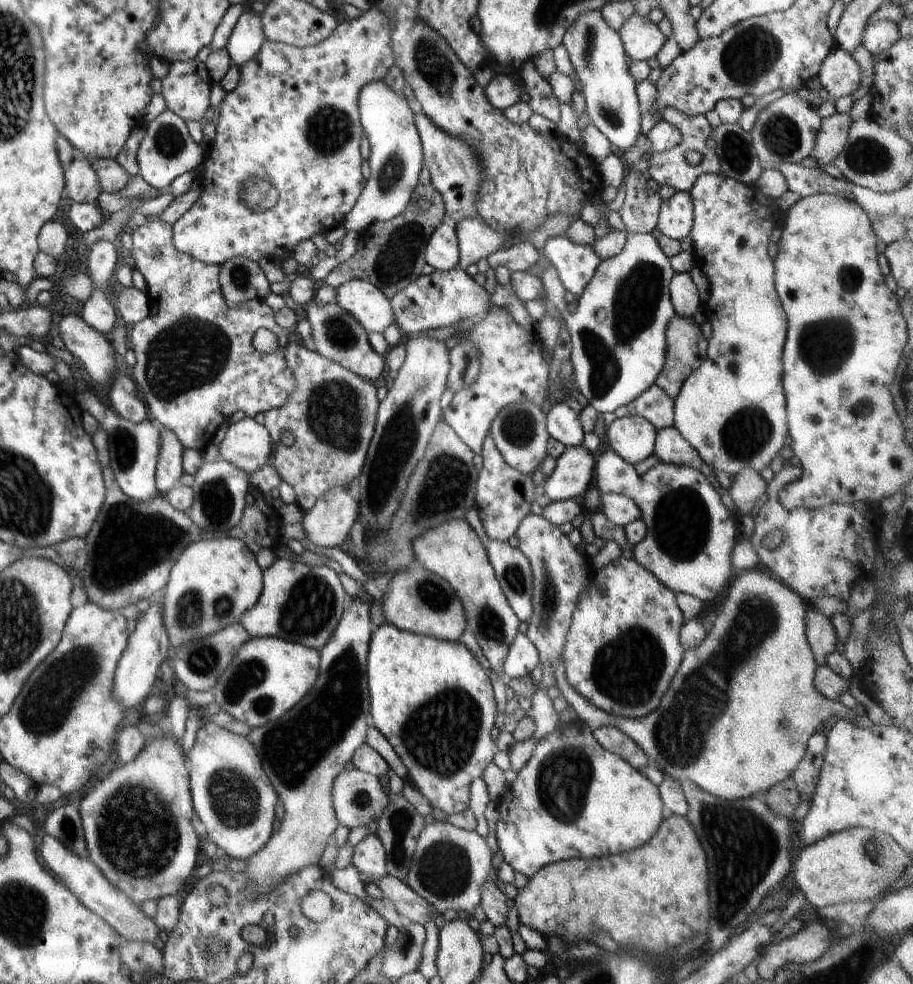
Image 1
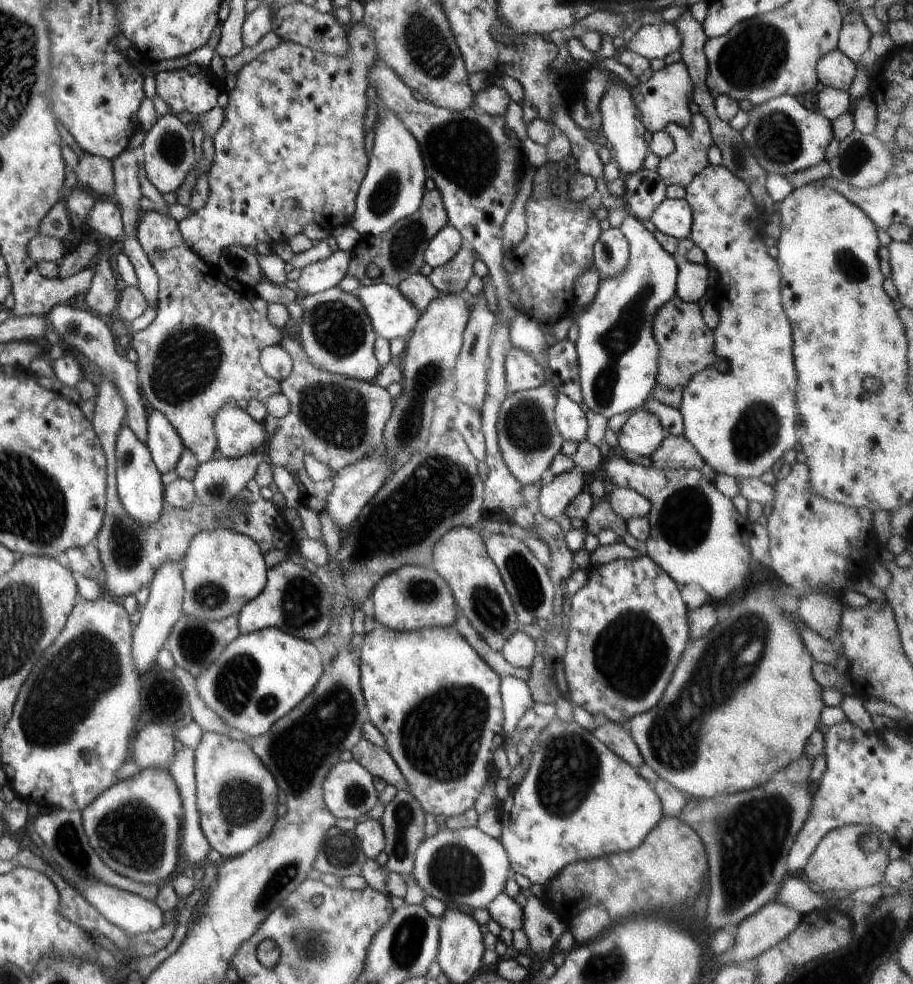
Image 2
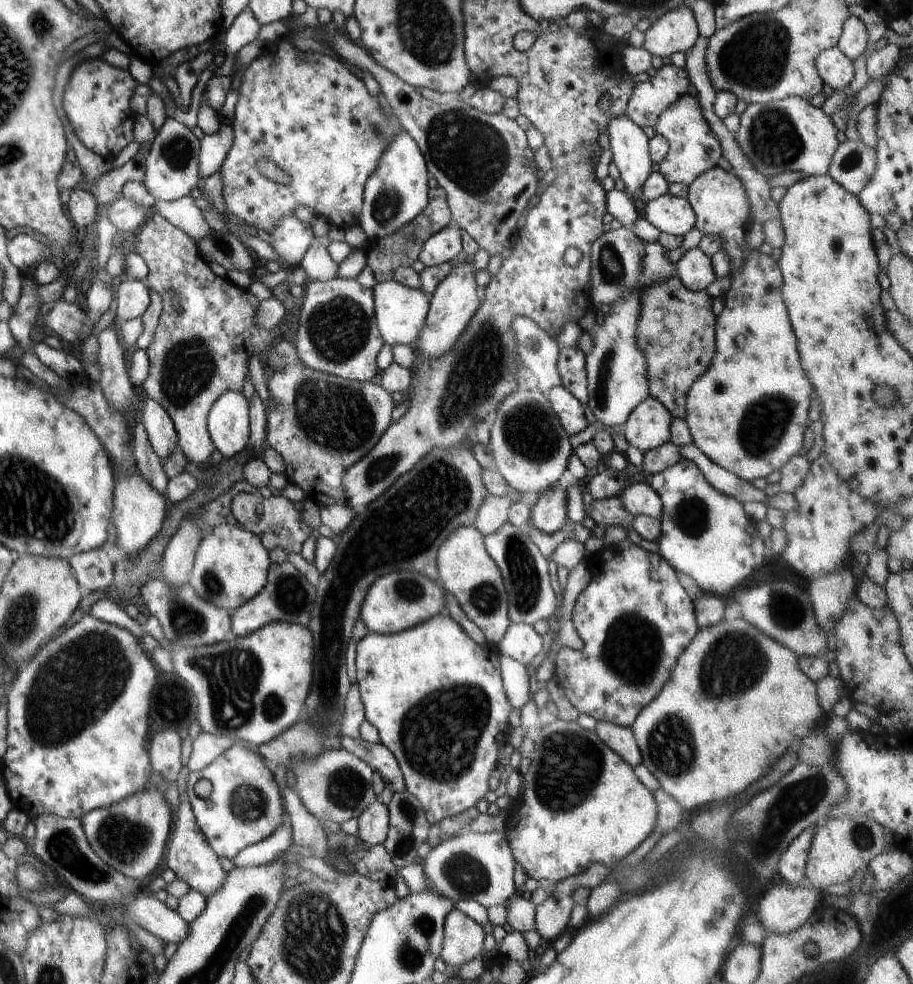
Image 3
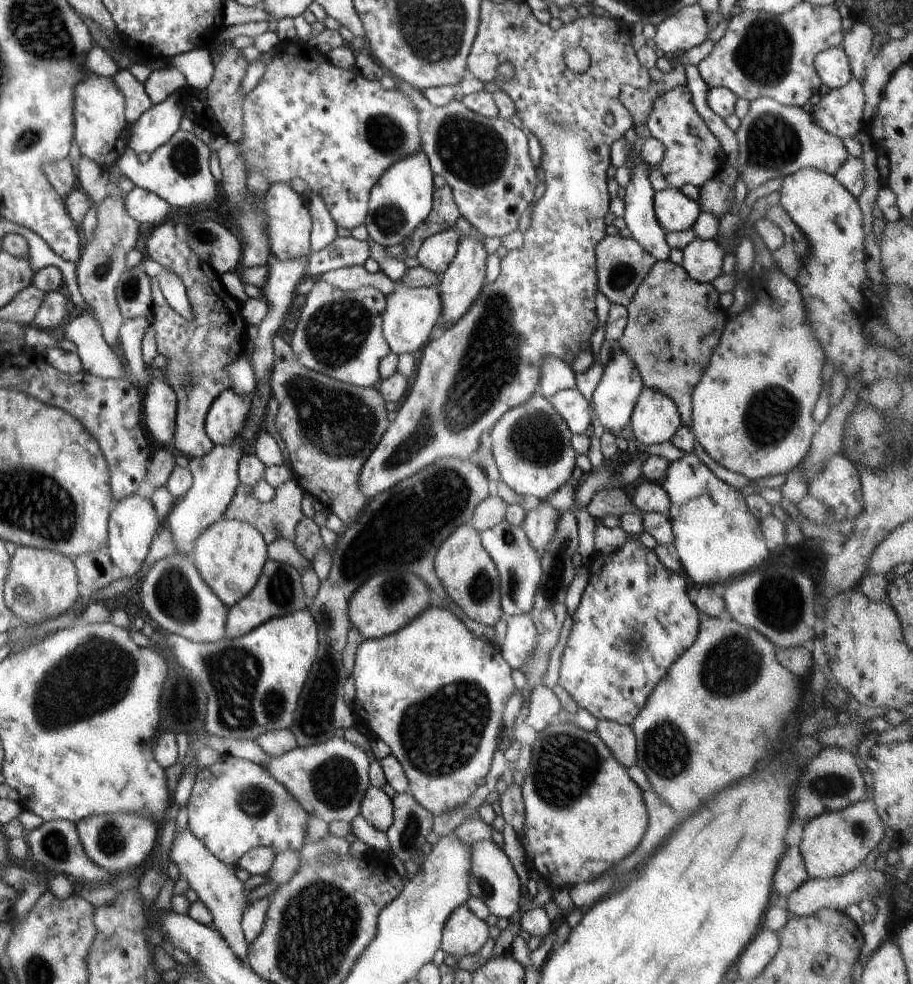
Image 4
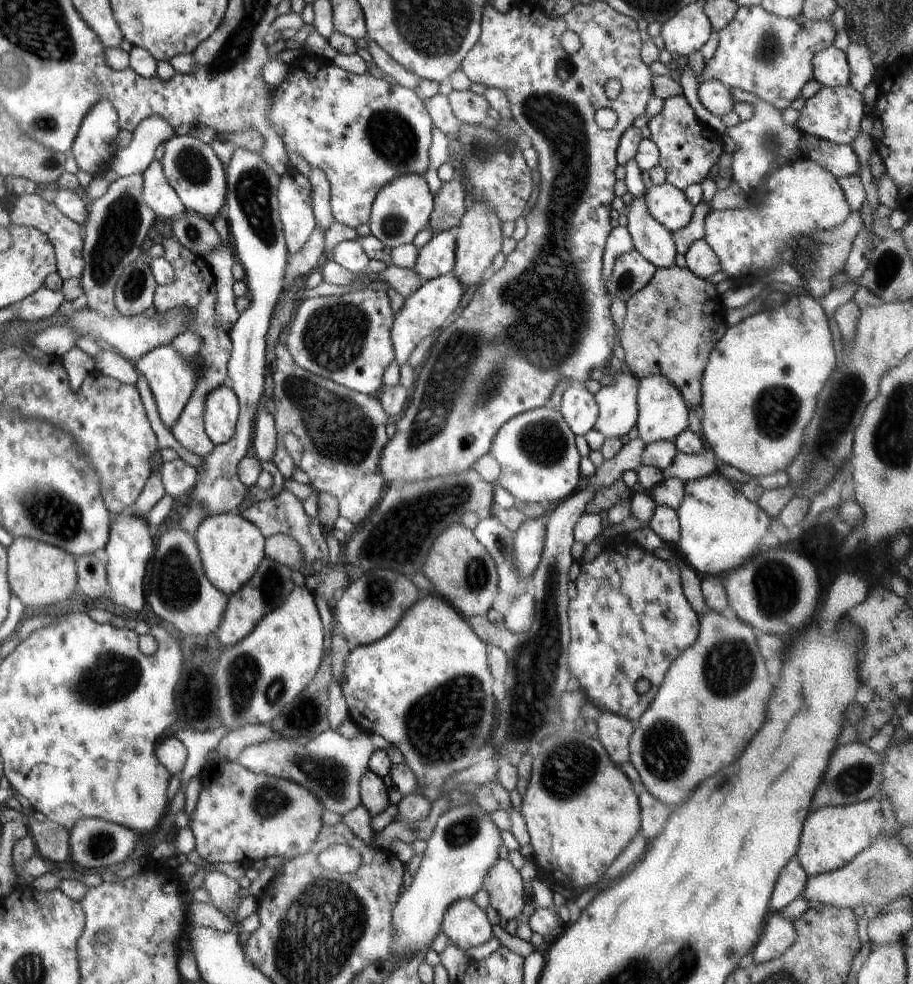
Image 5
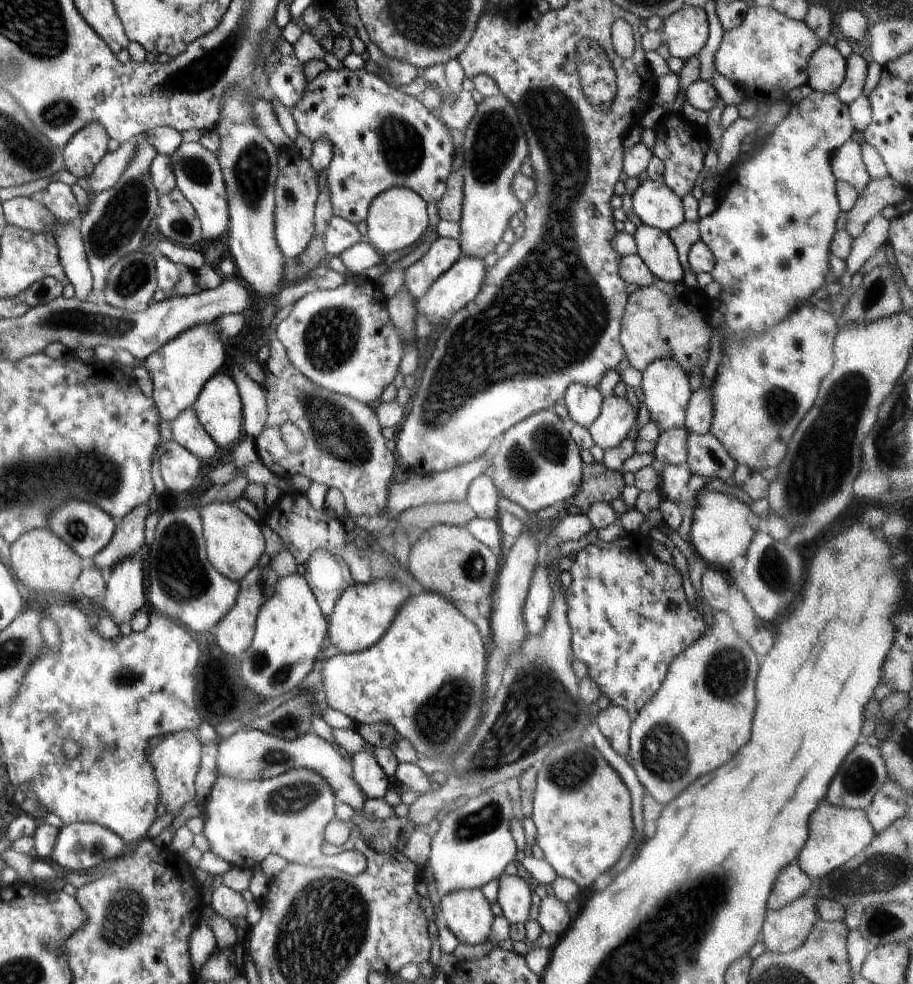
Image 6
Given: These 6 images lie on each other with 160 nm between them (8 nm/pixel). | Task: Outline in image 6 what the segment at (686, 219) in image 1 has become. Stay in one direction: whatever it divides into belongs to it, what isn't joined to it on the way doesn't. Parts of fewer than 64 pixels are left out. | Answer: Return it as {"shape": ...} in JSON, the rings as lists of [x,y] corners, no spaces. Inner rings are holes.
{"shape":[[[650,179],[631,197],[633,211],[645,225],[668,232],[685,221],[682,198],[662,181]]]}

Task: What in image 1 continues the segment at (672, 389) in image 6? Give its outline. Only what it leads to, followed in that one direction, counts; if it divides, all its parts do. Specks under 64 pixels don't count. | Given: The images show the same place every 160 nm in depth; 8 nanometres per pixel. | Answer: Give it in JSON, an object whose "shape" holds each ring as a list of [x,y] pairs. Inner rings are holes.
{"shape":[[[620,417],[608,426],[604,446],[635,466],[655,454],[657,436],[658,431],[646,418]]]}

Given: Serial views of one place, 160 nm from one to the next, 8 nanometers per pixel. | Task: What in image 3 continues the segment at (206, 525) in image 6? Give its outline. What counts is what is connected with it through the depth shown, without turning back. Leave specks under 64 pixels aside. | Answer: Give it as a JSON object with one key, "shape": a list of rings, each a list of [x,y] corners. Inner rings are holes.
{"shape":[[[238,524],[218,525],[199,542],[188,583],[200,598],[231,613],[260,594],[270,563],[269,551],[255,534]]]}

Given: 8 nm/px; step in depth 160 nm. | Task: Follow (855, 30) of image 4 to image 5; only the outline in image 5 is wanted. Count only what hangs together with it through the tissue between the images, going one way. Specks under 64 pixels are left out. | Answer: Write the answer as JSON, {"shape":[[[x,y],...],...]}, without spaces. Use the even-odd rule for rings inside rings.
{"shape":[[[853,40],[845,52],[849,67],[849,84],[860,94],[863,88],[876,77],[876,68],[870,61],[870,49],[858,40]]]}

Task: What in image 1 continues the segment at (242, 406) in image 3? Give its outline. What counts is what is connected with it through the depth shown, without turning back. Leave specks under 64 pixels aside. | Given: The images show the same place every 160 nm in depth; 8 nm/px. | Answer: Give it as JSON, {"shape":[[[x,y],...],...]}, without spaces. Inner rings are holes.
{"shape":[[[241,415],[234,424],[229,424],[219,452],[221,459],[252,475],[268,463],[273,452],[272,438],[254,417]]]}

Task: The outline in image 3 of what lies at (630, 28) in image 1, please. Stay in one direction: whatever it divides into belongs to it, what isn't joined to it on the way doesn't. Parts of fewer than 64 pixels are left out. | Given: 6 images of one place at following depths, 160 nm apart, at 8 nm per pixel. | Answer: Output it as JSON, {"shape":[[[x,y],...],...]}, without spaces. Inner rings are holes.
{"shape":[[[680,6],[653,21],[645,32],[642,48],[659,61],[664,56],[673,58],[675,53],[685,53],[699,38],[699,28],[693,12]]]}

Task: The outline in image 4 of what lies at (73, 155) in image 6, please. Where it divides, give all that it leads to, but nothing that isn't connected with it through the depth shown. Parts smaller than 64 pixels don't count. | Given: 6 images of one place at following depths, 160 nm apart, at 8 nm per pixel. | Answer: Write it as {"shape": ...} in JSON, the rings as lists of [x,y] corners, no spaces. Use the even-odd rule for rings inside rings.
{"shape":[[[88,74],[73,88],[73,138],[82,157],[97,162],[103,170],[109,170],[129,146],[131,126],[125,117],[125,98],[112,77]]]}

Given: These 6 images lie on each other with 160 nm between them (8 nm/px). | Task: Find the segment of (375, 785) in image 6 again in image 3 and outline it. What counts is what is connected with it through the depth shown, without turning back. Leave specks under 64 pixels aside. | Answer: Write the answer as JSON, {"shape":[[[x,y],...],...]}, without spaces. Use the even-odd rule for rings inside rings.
{"shape":[[[376,800],[357,818],[357,838],[366,846],[382,845],[389,829],[389,812],[387,806]]]}

